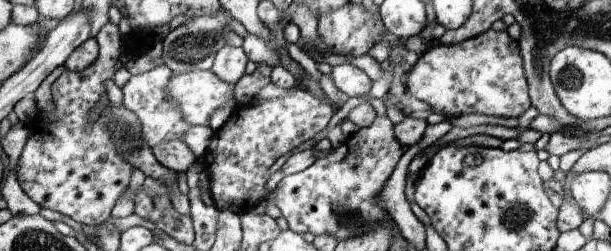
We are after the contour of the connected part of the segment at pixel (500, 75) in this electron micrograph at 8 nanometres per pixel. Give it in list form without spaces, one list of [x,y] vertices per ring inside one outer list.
[[[490,28],[482,35],[456,43],[456,45],[431,45],[407,73],[406,86],[416,99],[428,103],[432,107],[432,112],[446,115],[450,119],[460,117],[460,115],[470,115],[470,113],[494,115],[494,117],[504,117],[504,119],[518,118],[531,106],[519,41],[508,35],[507,28],[500,31]]]

